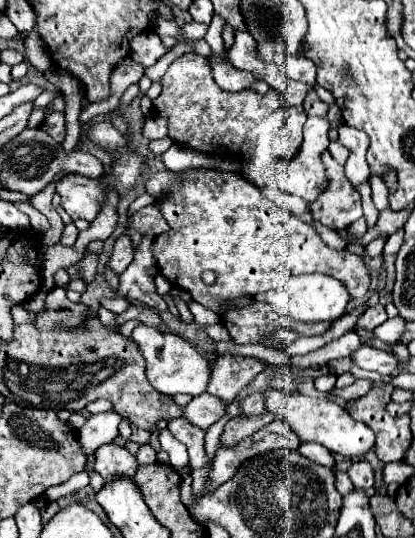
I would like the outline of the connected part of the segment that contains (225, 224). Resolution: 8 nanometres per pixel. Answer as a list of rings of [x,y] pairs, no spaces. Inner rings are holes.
[[[197,169],[187,171],[185,183],[175,183],[173,193],[159,203],[159,209],[163,217],[167,219],[173,233],[163,233],[153,243],[153,253],[157,257],[159,273],[171,281],[171,285],[189,291],[191,297],[205,305],[207,309],[219,313],[219,303],[235,297],[253,297],[255,289],[265,291],[271,287],[271,271],[287,273],[286,282],[290,277],[297,277],[301,273],[323,273],[339,279],[349,295],[353,299],[361,299],[369,291],[371,275],[369,267],[365,265],[363,257],[357,253],[351,253],[349,249],[333,249],[323,243],[323,239],[313,231],[313,227],[305,221],[301,221],[297,215],[283,211],[279,207],[273,207],[267,197],[261,195],[261,191],[241,177],[239,173],[223,173],[223,171],[211,171],[211,169]],[[203,271],[215,273],[215,283],[205,285],[201,281]]]

